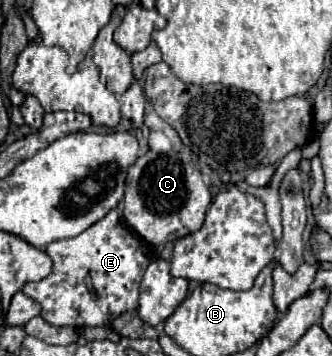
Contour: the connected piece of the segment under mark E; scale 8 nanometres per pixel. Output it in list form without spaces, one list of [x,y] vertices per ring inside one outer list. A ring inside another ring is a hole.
[[[111,209],[101,221],[77,237],[49,243],[45,251],[53,261],[53,271],[37,283],[27,283],[23,293],[43,307],[41,317],[51,325],[71,325],[75,329],[85,325],[109,327],[113,317],[137,309],[139,281],[149,265],[149,259],[141,251],[139,237],[123,223],[119,209]],[[89,279],[97,297],[93,297],[87,289]]]

